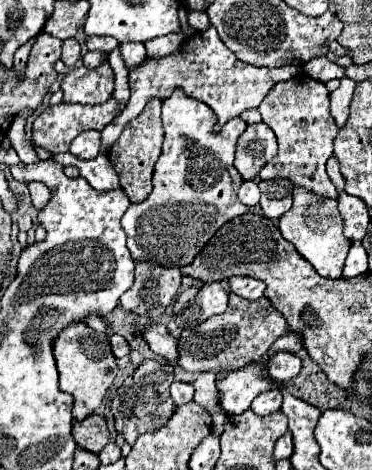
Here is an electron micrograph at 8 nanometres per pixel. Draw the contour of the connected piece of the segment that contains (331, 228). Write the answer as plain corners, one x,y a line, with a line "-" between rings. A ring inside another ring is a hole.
294,188
292,196
294,196
294,204
280,218
280,224
278,224
282,236
294,244
298,254
306,258
320,276
340,278
344,270
344,258
348,256
348,250
350,250
350,240
342,234
342,218
336,208
338,202
310,194
302,188

